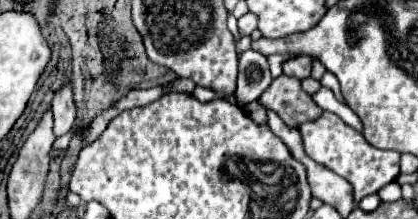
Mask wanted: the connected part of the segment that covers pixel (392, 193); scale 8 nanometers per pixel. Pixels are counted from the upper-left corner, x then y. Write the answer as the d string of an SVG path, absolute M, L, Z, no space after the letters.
M393 181L381 188L378 195L383 202L397 201L402 197L401 186L397 181Z

